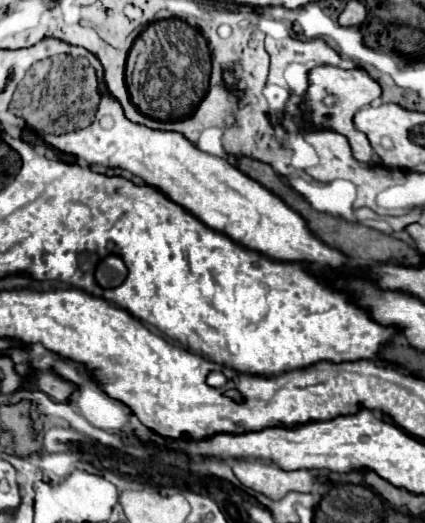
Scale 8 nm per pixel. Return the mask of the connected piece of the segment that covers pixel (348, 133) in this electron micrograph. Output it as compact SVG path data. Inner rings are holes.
M320 66L320 68L314 68L310 74L308 74L308 92L306 92L306 108L310 110L310 122L316 124L316 126L328 126L332 130L336 130L338 134L344 134L350 142L350 146L353 151L353 155L360 162L368 163L373 155L372 147L368 138L358 132L354 128L354 114L370 104L374 98L380 98L380 86L378 82L374 82L362 68L354 68L354 70L342 70L342 68L336 68L336 66ZM334 92L336 94L336 104L332 108L326 108L324 106L324 98ZM328 118L328 120L326 120Z

